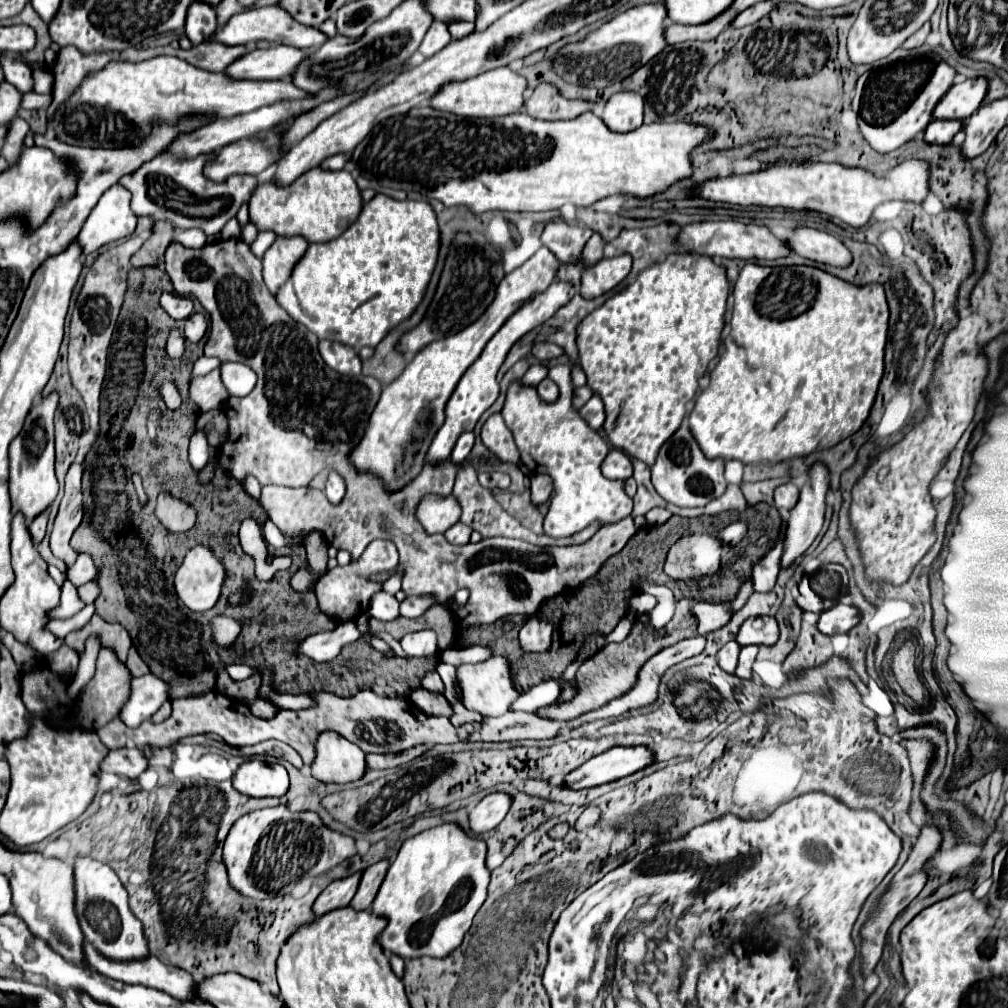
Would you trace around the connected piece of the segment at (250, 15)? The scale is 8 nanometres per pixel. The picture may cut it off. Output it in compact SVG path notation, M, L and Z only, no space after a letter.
M262 6L262 8L246 10L242 14L234 14L222 28L218 28L218 32L214 34L212 40L220 42L220 44L226 44L226 46L252 44L252 42L258 42L258 40L268 40L272 44L290 44L290 46L296 46L296 48L320 48L328 38L316 28L298 24L290 14L286 14L278 6Z

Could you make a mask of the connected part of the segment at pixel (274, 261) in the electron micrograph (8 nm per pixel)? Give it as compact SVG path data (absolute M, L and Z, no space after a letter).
M276 236L274 244L264 252L262 274L272 294L286 282L298 258L304 256L306 246L308 240L304 236Z

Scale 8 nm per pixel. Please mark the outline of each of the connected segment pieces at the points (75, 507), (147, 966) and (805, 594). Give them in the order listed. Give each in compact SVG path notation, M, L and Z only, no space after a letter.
M74 462L70 466L66 474L66 492L60 502L60 510L50 534L50 548L54 556L62 558L68 566L78 558L78 554L70 548L68 542L82 520L82 488L80 488L82 472L84 472L82 464Z
M84 942L82 954L84 954L86 966L100 972L102 976L108 976L108 978L114 978L114 980L120 980L126 984L142 984L148 988L158 988L162 992L168 992L176 1000L194 1000L194 986L196 986L194 982L196 980L188 972L184 972L182 968L162 964L156 956L146 956L142 960L126 960L126 962L124 960L110 960L110 958L102 956L90 942Z
M804 576L804 578L800 580L798 590L800 590L800 596L796 598L796 604L798 604L804 612L822 612L822 610L826 608L824 598L820 598L820 596L810 588L808 576Z

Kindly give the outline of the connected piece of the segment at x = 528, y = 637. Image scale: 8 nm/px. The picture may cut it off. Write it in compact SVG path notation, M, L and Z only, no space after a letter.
M531 617L520 630L520 646L526 652L545 652L551 646L552 634L550 622Z

